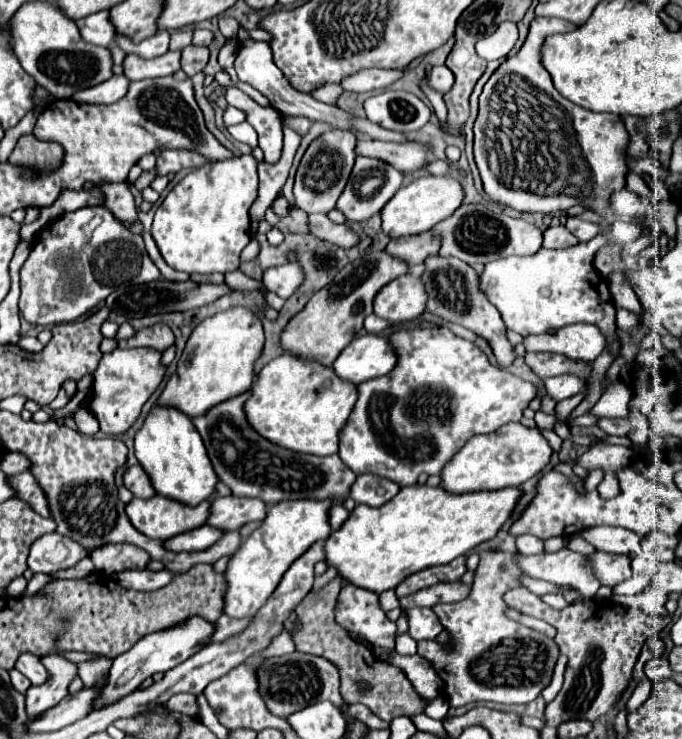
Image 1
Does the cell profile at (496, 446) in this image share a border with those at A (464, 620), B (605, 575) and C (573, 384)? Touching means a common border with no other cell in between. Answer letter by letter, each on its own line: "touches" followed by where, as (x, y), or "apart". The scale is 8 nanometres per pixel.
A: apart
B: apart
C: apart

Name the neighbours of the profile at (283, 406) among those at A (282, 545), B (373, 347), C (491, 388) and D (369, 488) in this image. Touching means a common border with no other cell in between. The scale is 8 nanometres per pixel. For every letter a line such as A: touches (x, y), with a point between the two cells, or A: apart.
A: apart
B: touches (343, 379)
C: touches (347, 419)
D: apart

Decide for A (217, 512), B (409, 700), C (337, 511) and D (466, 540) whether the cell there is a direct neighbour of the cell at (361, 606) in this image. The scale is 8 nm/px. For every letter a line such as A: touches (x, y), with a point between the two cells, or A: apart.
A: apart
B: touches (334, 611)
C: apart
D: touches (361, 587)

